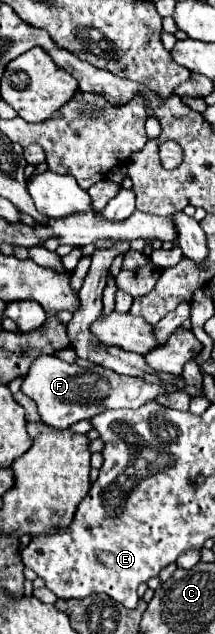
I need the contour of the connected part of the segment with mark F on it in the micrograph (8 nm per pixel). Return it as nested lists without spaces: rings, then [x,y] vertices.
[[[42,355],[40,359],[36,359],[36,363],[32,363],[28,375],[24,377],[22,393],[38,405],[38,415],[42,423],[54,429],[68,429],[82,419],[92,419],[104,413],[106,409],[138,409],[150,401],[156,401],[158,395],[184,389],[184,385],[184,379],[180,379],[176,385],[170,381],[148,383],[142,377],[120,375],[106,367],[92,367],[90,371],[80,365],[70,365],[54,355]]]

